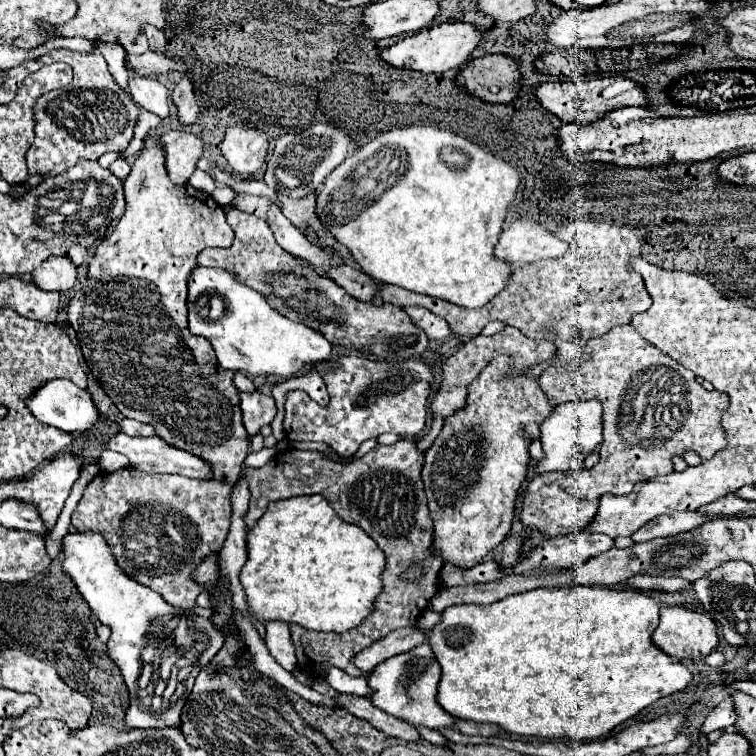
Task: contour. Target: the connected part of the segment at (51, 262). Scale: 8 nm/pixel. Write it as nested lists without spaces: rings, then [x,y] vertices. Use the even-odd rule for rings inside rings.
[[[50,257],[36,271],[32,279],[44,291],[70,291],[78,283],[78,265],[70,257]]]

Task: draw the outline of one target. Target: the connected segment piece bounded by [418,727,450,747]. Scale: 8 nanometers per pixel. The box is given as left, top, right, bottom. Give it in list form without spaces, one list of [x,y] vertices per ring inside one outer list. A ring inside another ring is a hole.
[[[418,727],[418,731],[420,731],[420,735],[422,735],[426,741],[430,741],[430,743],[434,743],[434,745],[442,745],[442,747],[450,745],[450,741],[448,741],[440,731],[432,731],[432,729],[426,729],[426,727]]]

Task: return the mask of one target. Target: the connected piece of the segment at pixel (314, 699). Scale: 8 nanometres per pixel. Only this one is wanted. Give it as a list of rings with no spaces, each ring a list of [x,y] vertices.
[[[320,495],[292,497],[270,503],[268,511],[258,519],[248,535],[248,561],[242,567],[240,581],[246,591],[248,613],[234,609],[232,621],[240,631],[252,665],[294,691],[314,705],[334,707],[334,701],[310,687],[300,684],[290,671],[280,667],[270,655],[266,644],[256,635],[256,623],[268,623],[274,619],[286,623],[298,623],[312,631],[350,631],[358,627],[376,605],[382,593],[382,573],[386,569],[386,555],[362,527],[346,523]]]

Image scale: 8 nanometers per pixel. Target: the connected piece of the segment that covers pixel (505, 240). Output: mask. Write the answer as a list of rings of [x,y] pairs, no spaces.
[[[522,217],[510,223],[510,227],[502,231],[496,245],[496,257],[506,259],[516,267],[536,259],[560,257],[564,251],[566,241],[558,239],[540,221],[530,217]]]

